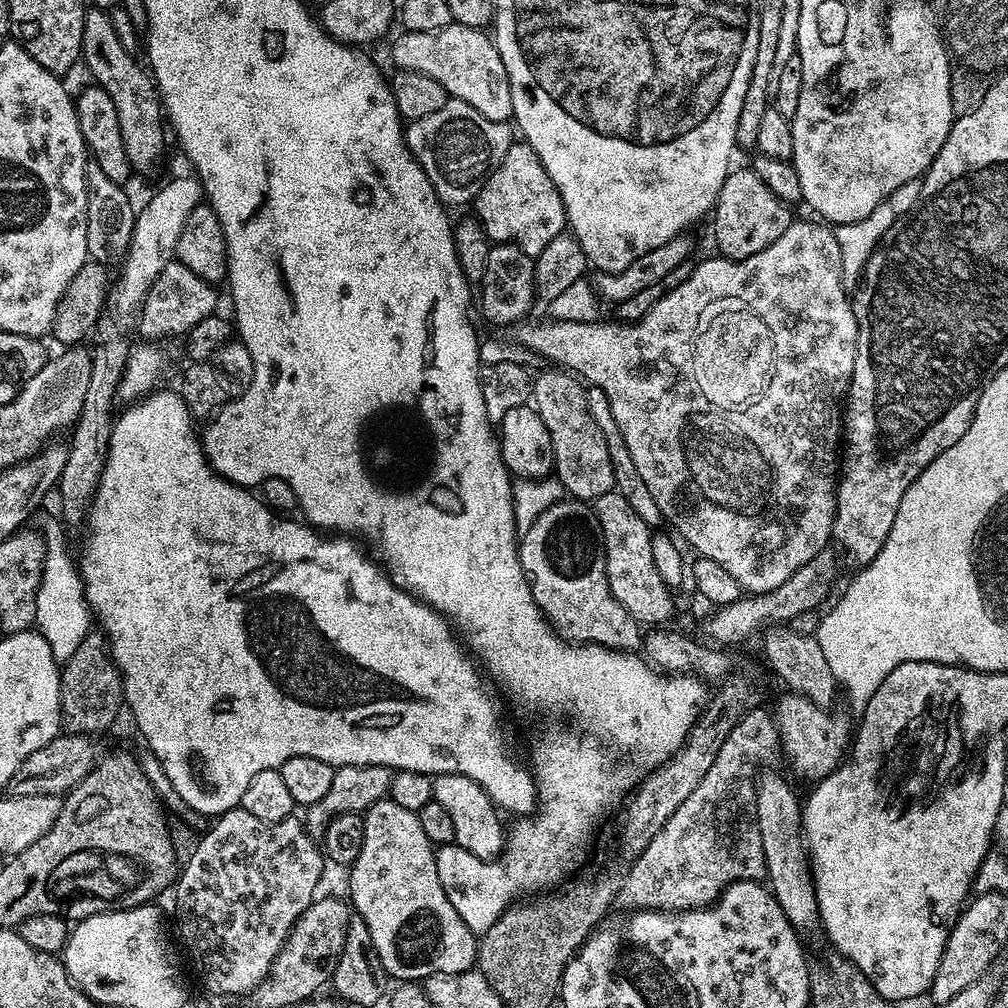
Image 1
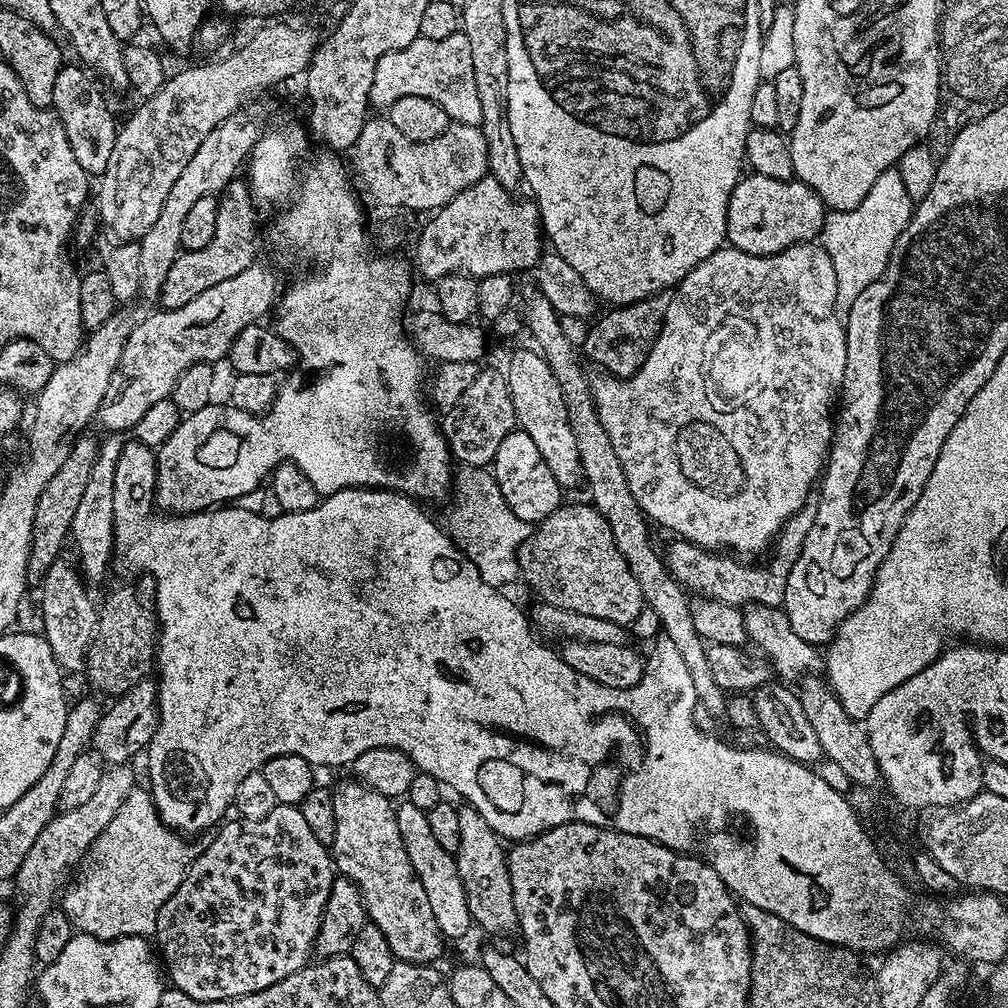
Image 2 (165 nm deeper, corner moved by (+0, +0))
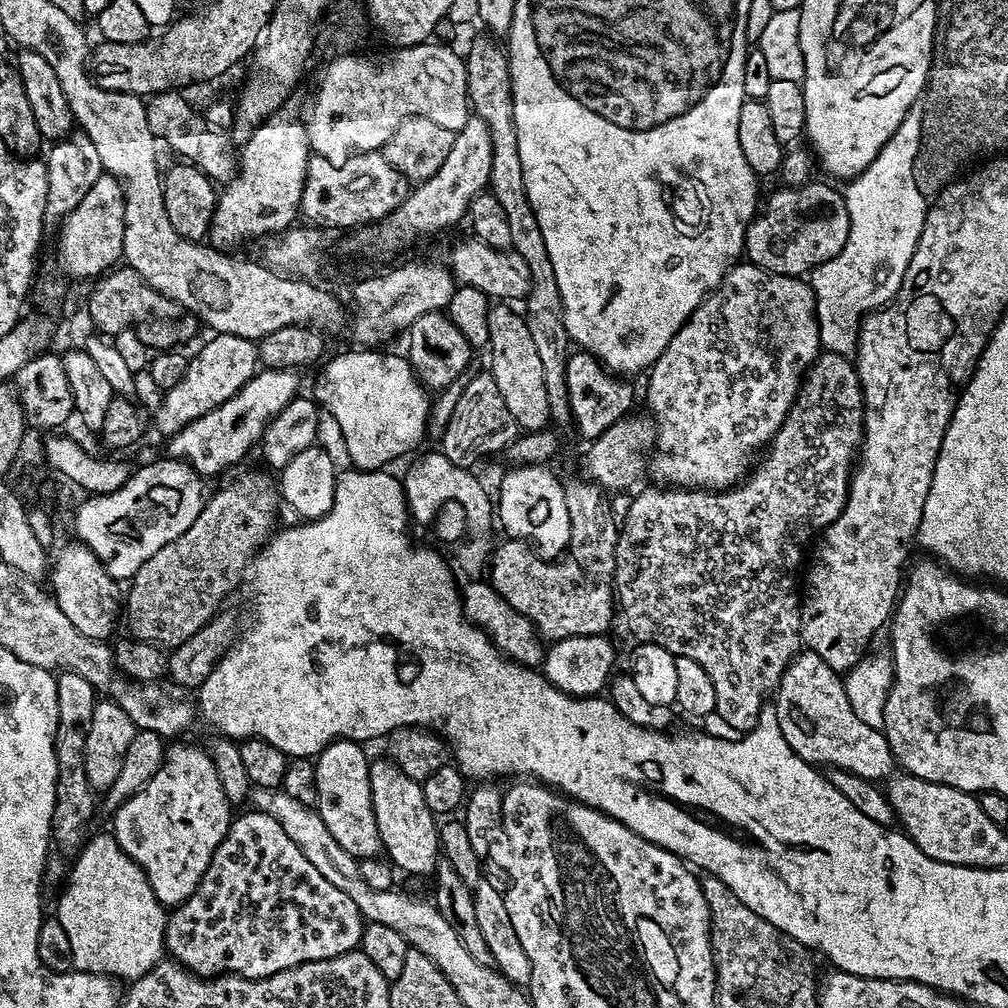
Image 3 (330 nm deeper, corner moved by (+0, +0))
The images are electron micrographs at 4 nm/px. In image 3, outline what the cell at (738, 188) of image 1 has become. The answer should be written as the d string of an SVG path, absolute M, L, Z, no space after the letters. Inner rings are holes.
M809 182L799 186L783 186L772 197L763 201L762 207L757 211L751 226L744 239L744 250L747 259L779 276L803 277L811 273L813 268L822 262L830 262L834 254L846 246L850 234L850 214L846 210L846 202L839 191L835 192L828 184L815 184Z

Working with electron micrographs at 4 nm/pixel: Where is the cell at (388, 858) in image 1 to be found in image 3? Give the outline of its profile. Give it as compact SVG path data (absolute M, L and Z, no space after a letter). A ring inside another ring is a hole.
M336 740L315 757L316 803L326 830L334 834L334 842L351 856L376 858L381 855L382 845L378 822L374 818L374 802L370 794L370 756L364 753L365 745L355 740Z

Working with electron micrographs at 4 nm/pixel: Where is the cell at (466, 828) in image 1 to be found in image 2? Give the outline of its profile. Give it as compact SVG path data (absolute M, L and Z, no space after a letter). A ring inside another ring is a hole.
M470 806L460 808L458 822L462 829L462 842L458 842L458 850L454 855L456 869L466 893L469 914L477 925L481 924L488 932L515 933L518 925L512 879L508 873L506 848L503 848L505 845L501 837L496 835L490 822L486 822L486 818L482 818L482 814Z

